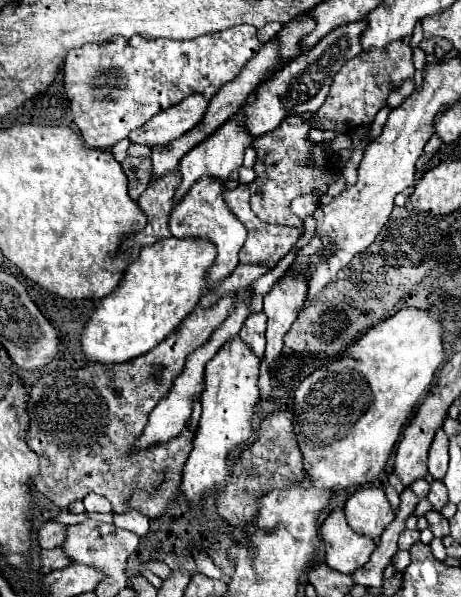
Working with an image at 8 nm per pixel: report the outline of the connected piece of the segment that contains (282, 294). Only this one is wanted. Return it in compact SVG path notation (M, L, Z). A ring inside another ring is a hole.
M284 275L272 289L270 293L264 297L264 313L268 317L268 327L266 327L266 355L260 363L260 377L258 377L258 387L260 387L260 397L262 399L270 399L270 393L272 393L272 377L270 377L270 365L272 361L278 359L282 347L284 347L284 335L286 331L290 329L290 325L296 321L298 317L298 309L302 307L302 301L304 301L304 295L306 295L306 283L302 277L288 277Z

